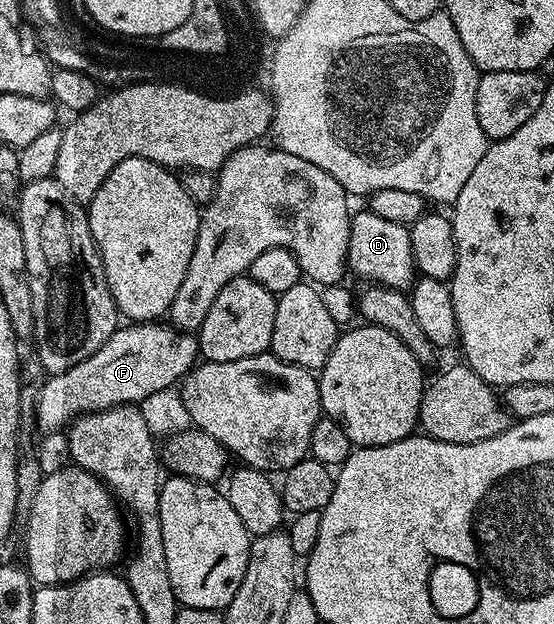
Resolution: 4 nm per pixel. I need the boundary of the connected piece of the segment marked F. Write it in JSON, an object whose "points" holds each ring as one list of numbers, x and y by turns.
{"points":[[135,321,127,325,131,327,120,325,111,334,109,341,105,341,105,345,97,349,97,353,73,365,73,369,65,369,61,373,50,376,44,382,35,406,35,422,38,430,43,433,58,431,66,428,79,416,86,415,88,411,139,405,145,397,157,393,158,390,174,388,196,366,200,358,199,340,192,332,180,331,178,327,164,323,163,321]]}

